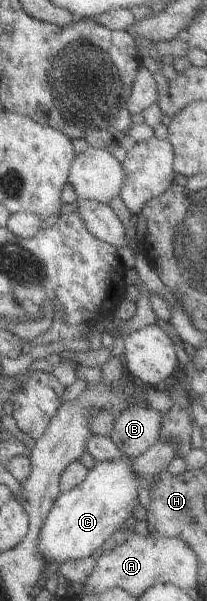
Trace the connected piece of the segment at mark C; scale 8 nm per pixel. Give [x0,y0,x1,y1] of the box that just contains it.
[36,455,143,562]

